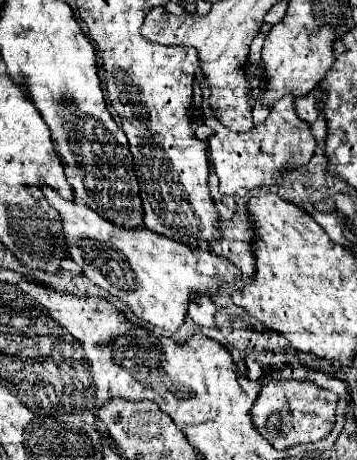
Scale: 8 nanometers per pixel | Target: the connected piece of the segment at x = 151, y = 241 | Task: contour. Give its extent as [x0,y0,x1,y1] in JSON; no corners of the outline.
[41,185,239,331]

